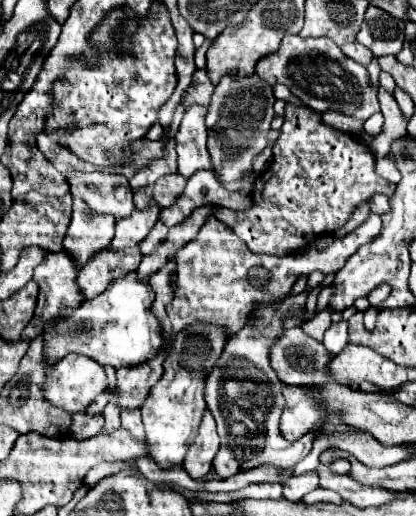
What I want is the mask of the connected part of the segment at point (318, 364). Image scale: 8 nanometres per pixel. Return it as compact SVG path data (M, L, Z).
M291 328L287 332L283 332L283 336L279 336L279 340L275 340L275 344L271 346L271 368L277 372L281 384L291 384L291 386L311 386L311 384L319 384L325 380L331 380L329 372L327 372L327 364L329 364L331 356L327 352L327 348L321 342L311 340L301 328Z

